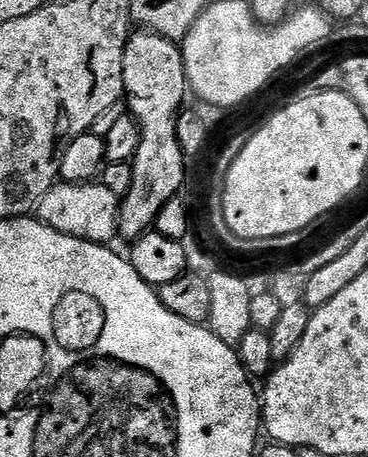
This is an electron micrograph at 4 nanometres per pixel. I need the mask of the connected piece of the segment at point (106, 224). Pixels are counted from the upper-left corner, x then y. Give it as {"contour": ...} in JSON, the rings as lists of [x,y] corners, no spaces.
{"contour":[[[59,181],[53,188],[39,200],[36,207],[36,217],[46,226],[56,228],[56,232],[64,232],[73,238],[79,238],[85,242],[94,242],[97,246],[105,246],[113,243],[113,238],[119,237],[118,232],[118,208],[120,195],[102,186],[101,181],[93,182],[64,182]]]}

